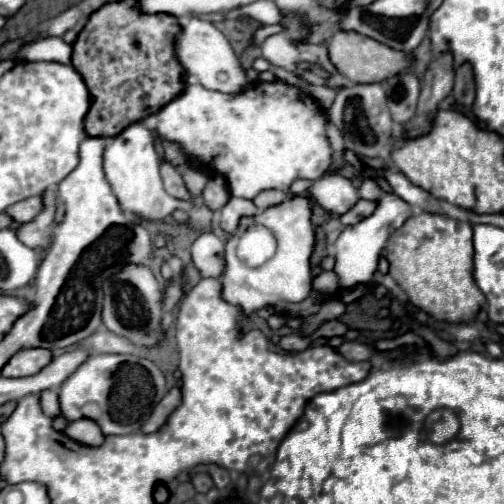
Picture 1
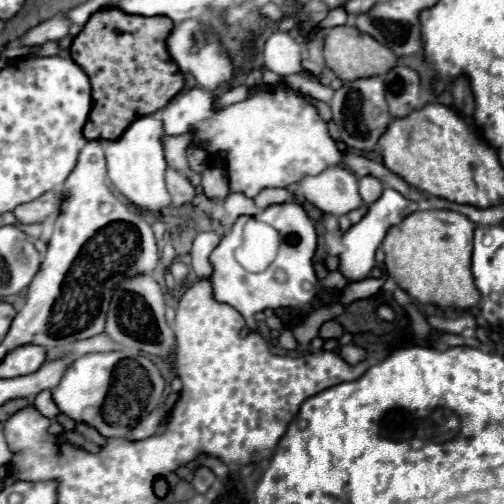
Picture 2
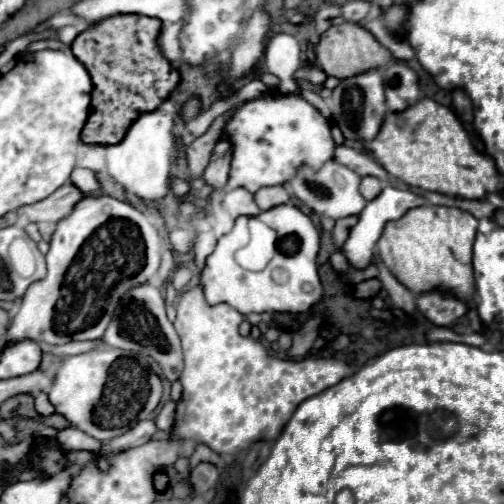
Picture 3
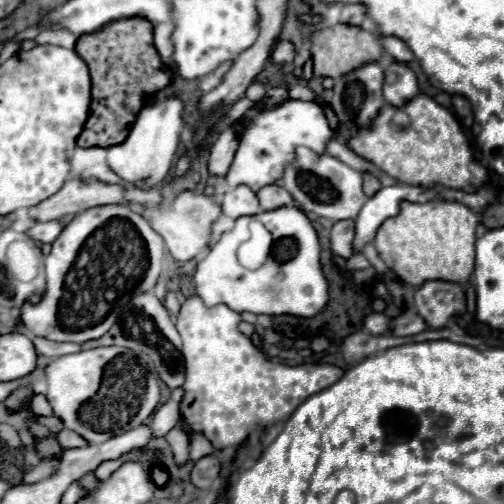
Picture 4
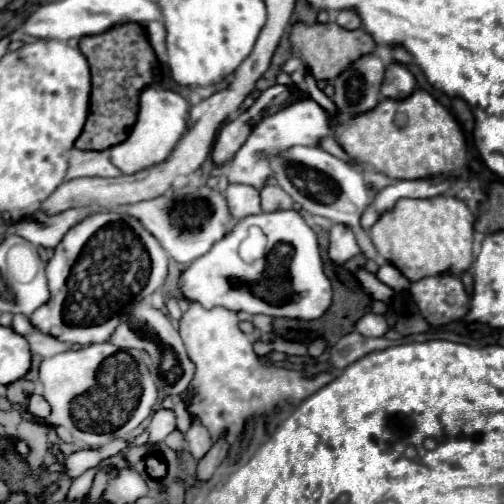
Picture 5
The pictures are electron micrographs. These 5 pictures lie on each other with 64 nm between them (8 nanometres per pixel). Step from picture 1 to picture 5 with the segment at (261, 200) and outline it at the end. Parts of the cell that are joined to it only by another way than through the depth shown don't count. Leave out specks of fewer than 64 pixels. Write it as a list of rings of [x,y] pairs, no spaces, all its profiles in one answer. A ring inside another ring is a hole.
[[[276,184],[264,186],[260,190],[260,198],[262,198],[262,212],[276,212],[276,210],[286,210],[294,206],[292,198]]]

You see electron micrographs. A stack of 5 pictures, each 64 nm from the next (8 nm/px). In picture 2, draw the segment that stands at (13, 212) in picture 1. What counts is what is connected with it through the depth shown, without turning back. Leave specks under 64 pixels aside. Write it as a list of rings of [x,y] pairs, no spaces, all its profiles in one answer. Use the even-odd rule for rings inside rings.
[[[46,192],[32,202],[16,206],[12,212],[22,224],[36,224],[36,222],[44,222],[46,218],[54,216],[58,208],[60,208],[60,196],[54,192]]]

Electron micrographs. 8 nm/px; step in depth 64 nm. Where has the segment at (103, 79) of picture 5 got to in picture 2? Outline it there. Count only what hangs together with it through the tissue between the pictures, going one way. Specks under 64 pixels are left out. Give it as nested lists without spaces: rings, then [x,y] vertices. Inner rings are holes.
[[[116,6],[102,8],[90,16],[90,20],[86,22],[82,32],[74,38],[70,46],[72,60],[86,72],[92,86],[92,110],[88,114],[88,118],[92,120],[88,120],[82,130],[88,140],[120,138],[134,120],[164,108],[184,88],[186,84],[184,74],[180,72],[178,64],[170,58],[166,48],[166,38],[170,36],[172,28],[174,24],[166,16],[152,16],[152,18],[136,16],[136,14],[126,14]]]

